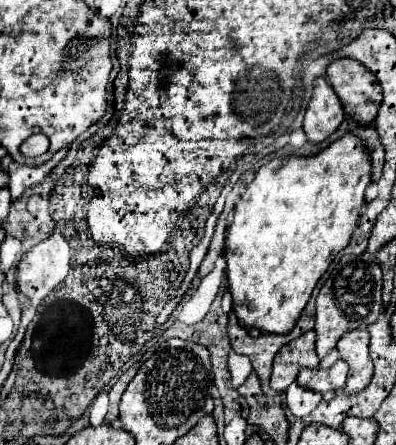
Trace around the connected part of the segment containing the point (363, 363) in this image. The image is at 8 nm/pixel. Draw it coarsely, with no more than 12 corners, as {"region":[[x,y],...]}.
{"region":[[367,329],[345,333],[337,343],[347,361],[347,393],[359,393],[373,377]]}

